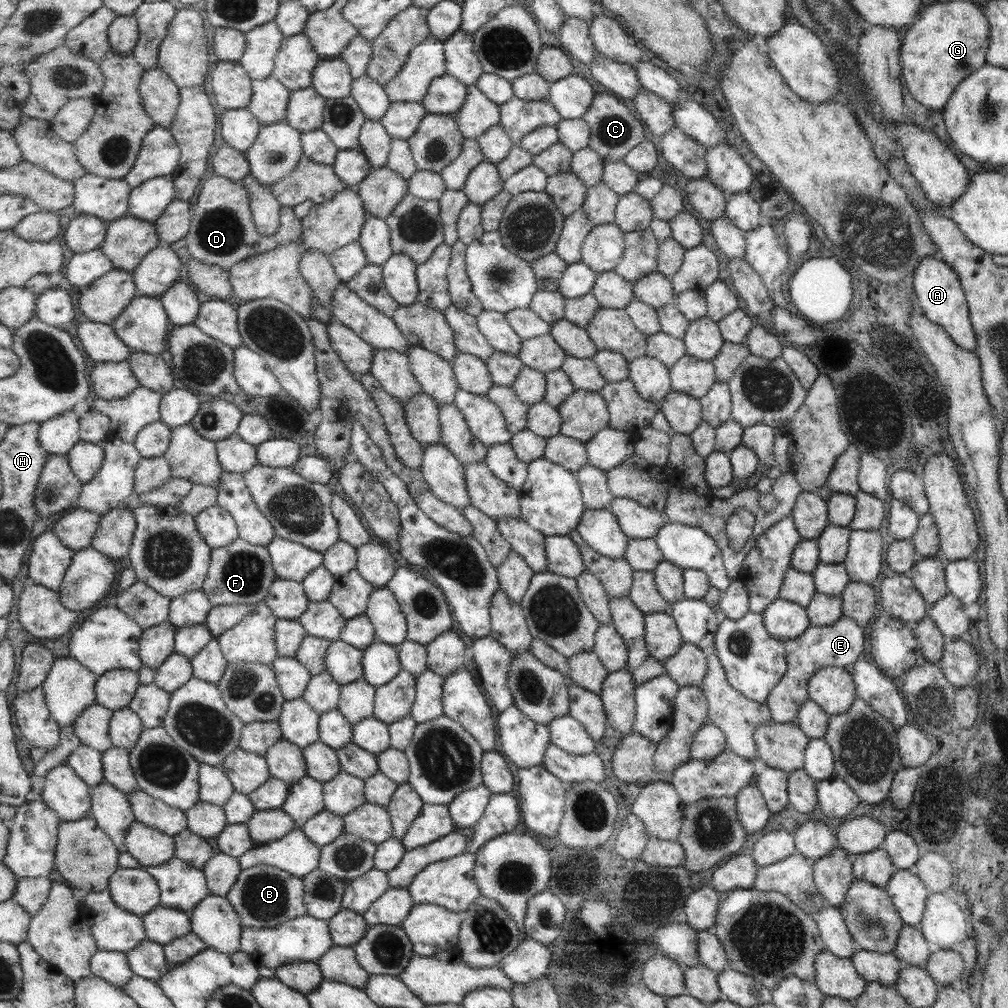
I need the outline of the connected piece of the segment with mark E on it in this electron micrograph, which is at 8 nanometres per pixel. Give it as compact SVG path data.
M841 615L829 626L809 625L799 636L782 640L786 671L773 685L766 696L764 704L770 712L773 722L791 723L795 721L801 704L808 699L806 685L812 674L825 666L848 668L862 656L863 627L854 620Z

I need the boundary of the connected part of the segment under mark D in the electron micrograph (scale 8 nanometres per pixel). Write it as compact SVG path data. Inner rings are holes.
M212 175L202 184L195 208L192 209L192 227L186 236L190 254L205 264L214 264L229 271L235 264L268 250L301 242L304 225L294 207L285 208L283 226L273 236L262 235L252 213L252 196L243 181Z

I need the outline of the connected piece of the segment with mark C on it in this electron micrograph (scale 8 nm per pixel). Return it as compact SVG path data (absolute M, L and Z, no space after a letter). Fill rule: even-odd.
M597 93L592 108L583 119L592 128L590 147L601 155L605 163L623 161L633 148L645 140L645 130L643 130L641 120L615 94Z

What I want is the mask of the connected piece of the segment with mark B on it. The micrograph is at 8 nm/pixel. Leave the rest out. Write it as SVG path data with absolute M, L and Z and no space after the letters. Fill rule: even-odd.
M261 864L242 870L227 898L237 910L244 927L277 928L289 920L309 915L304 900L305 891L305 881L302 877L275 866Z

